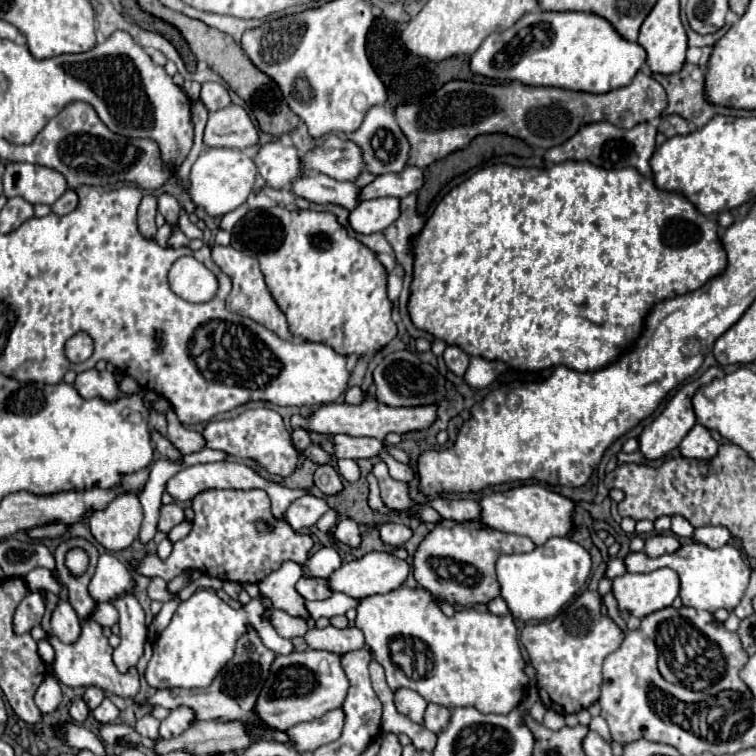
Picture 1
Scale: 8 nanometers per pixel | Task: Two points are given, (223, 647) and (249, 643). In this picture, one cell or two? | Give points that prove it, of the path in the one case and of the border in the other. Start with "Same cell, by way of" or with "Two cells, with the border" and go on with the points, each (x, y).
Two cells, with the border (218, 674), (233, 658), (237, 641), (247, 632), (248, 624), (251, 624), (257, 630), (261, 641), (275, 653)

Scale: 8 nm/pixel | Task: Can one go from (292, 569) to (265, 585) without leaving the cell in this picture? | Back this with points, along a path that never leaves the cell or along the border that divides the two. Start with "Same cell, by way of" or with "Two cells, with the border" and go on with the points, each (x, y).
Same cell, by way of (278, 578)

